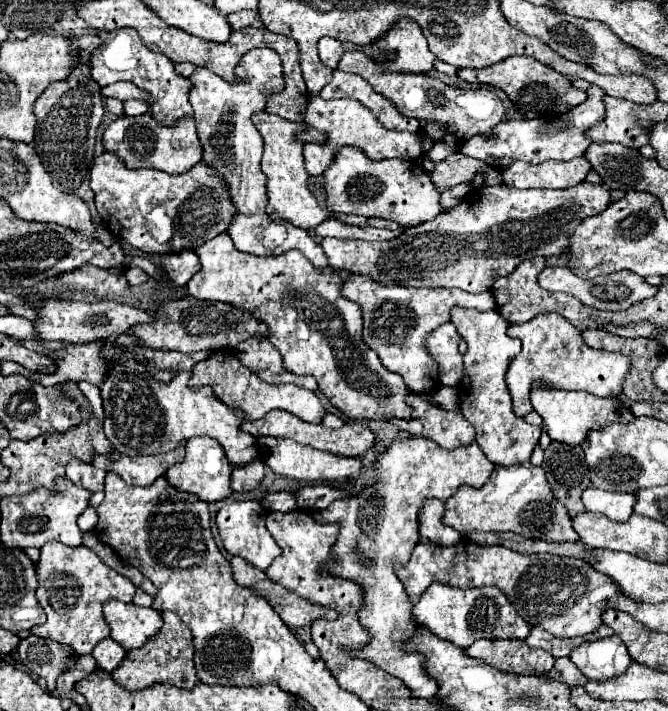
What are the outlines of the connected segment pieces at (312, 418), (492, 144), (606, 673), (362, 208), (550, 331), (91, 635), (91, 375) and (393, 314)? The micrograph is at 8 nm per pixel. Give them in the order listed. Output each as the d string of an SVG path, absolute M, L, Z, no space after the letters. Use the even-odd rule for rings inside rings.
M214 350L206 360L198 362L190 372L190 386L212 386L216 398L220 398L226 406L238 408L246 414L248 420L262 418L268 410L286 410L298 416L304 422L322 422L324 418L324 404L316 396L316 392L300 388L296 384L268 384L256 372L248 370L242 362L238 362L234 350Z
M574 80L574 86L584 90L588 94L586 102L572 108L570 112L553 118L534 118L506 120L500 122L494 128L492 138L480 138L474 136L460 148L462 154L478 158L482 162L488 162L492 168L502 170L504 166L510 166L514 160L526 160L532 164L540 164L544 160L572 160L576 156L582 156L588 148L588 140L584 138L586 130L600 124L604 120L604 90L600 90L596 84L590 84L586 80Z
M618 636L584 642L572 650L570 660L582 670L586 678L592 678L596 682L606 682L606 678L624 674L632 662L624 642Z
M354 146L338 150L332 166L324 172L324 190L328 210L366 218L386 218L400 226L418 226L440 214L440 190L432 186L428 172L420 164L408 160L374 162Z
M540 314L524 324L510 326L508 336L522 340L522 352L512 360L506 372L506 384L518 416L526 416L530 412L530 390L534 384L584 390L596 396L616 398L622 394L622 384L630 372L630 358L618 352L594 350L586 346L582 332L576 330L576 326L572 326L566 318L558 314Z
M48 542L40 550L40 560L36 564L38 572L38 590L36 598L44 608L48 620L44 626L36 626L30 632L42 638L50 638L62 644L72 646L80 656L90 654L92 648L110 636L110 628L102 616L104 600L122 600L132 602L136 586L120 576L116 570L106 566L96 552L86 546L64 546L60 542Z
M102 340L90 342L90 344L70 344L64 350L58 352L48 352L58 364L58 370L52 376L44 376L36 372L36 382L44 386L56 386L58 382L64 380L88 380L94 386L100 386L106 374L106 362L102 360L100 354ZM52 378L52 380L48 380Z
M352 276L344 282L342 294L348 300L354 300L364 310L364 342L380 356L380 362L390 370L404 378L406 386L416 394L426 394L440 388L440 372L436 370L436 362L428 350L424 350L424 338L444 322L450 322L450 310L454 306L496 310L494 296L490 292L482 294L468 294L464 290L418 290L418 288L404 288L404 286L380 286L378 282Z

